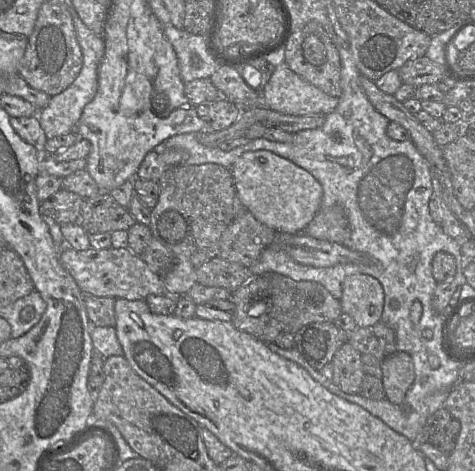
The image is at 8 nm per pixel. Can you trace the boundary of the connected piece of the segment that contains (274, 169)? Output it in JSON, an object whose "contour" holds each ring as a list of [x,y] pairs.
{"contour":[[[268,150],[243,153],[232,166],[241,204],[261,223],[278,233],[303,232],[321,207],[323,188],[308,171]]]}

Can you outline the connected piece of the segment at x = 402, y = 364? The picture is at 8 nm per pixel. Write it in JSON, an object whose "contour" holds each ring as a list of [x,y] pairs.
{"contour":[[[396,351],[382,360],[382,371],[386,399],[393,404],[403,403],[415,380],[412,357],[406,352]]]}

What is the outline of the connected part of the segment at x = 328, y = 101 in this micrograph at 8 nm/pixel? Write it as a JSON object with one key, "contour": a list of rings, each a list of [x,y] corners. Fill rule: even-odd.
{"contour":[[[286,62],[276,66],[262,94],[266,107],[290,115],[326,115],[338,104],[338,97],[301,78]]]}

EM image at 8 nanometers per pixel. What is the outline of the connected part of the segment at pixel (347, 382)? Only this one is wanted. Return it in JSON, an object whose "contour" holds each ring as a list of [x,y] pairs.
{"contour":[[[349,342],[343,344],[332,360],[332,382],[347,394],[359,394],[364,376],[362,354]]]}

